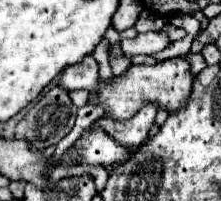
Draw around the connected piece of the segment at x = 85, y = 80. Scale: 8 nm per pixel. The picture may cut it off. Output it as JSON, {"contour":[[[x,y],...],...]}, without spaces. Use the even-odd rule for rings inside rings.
{"contour":[[[88,55],[86,59],[82,59],[82,63],[64,69],[64,73],[60,77],[60,85],[66,91],[74,91],[74,89],[98,91],[98,87],[100,87],[100,81],[98,81],[98,63],[94,61],[94,57]]]}

